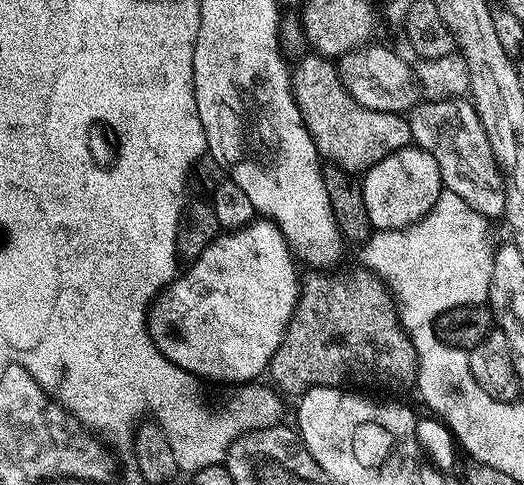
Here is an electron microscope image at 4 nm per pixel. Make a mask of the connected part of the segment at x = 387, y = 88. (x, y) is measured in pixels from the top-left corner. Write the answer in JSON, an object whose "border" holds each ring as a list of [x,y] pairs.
{"border":[[[365,42],[357,48],[349,49],[345,56],[339,57],[338,67],[342,86],[358,102],[358,106],[366,106],[366,110],[407,114],[418,103],[418,85],[411,63],[407,64],[398,53],[384,44]]]}

